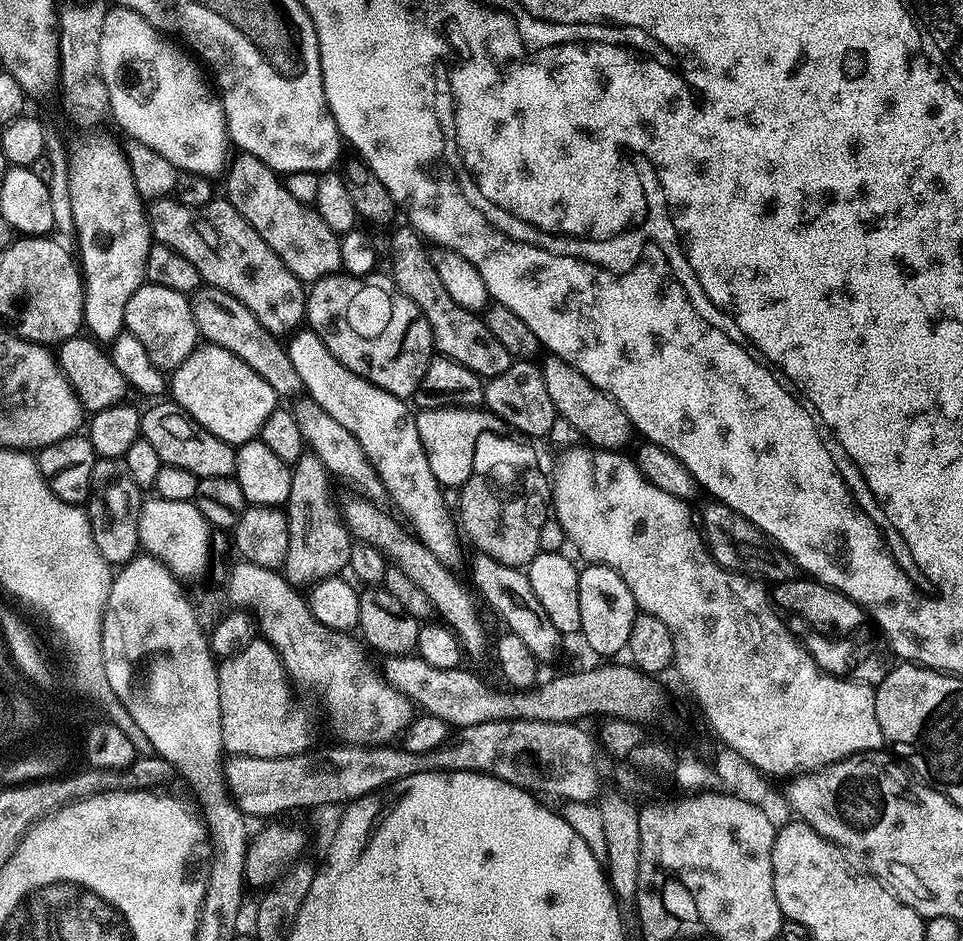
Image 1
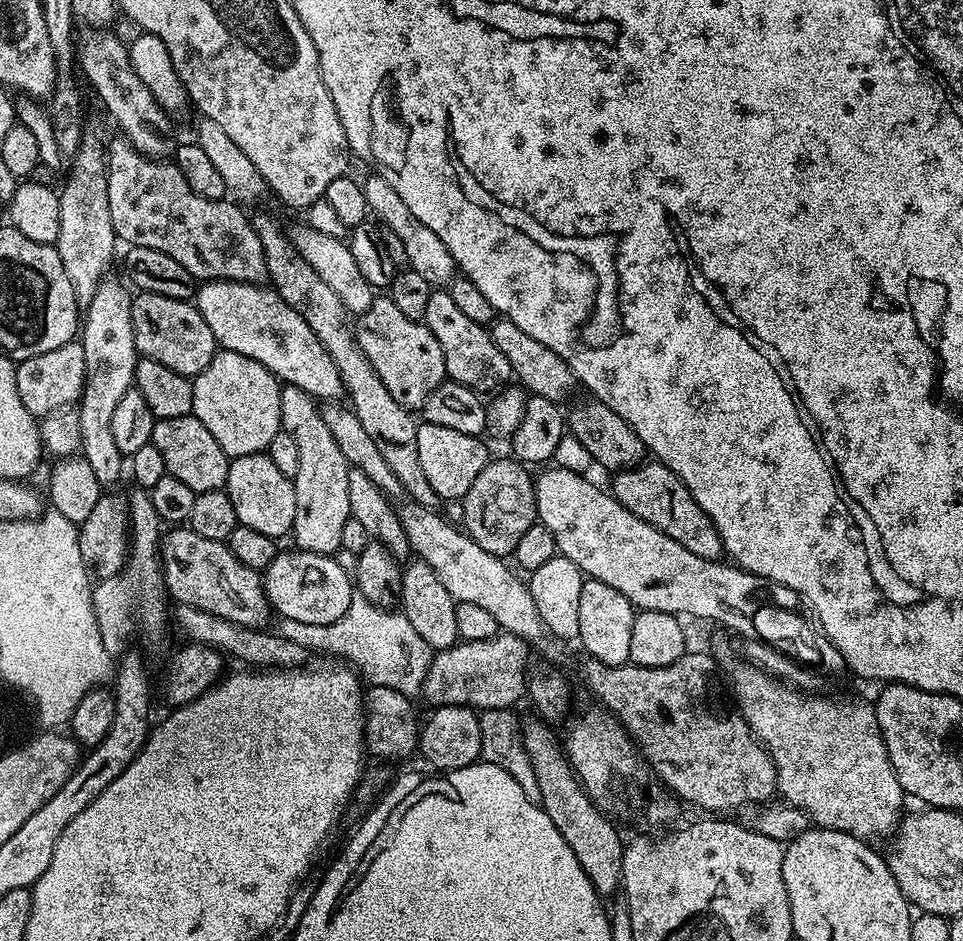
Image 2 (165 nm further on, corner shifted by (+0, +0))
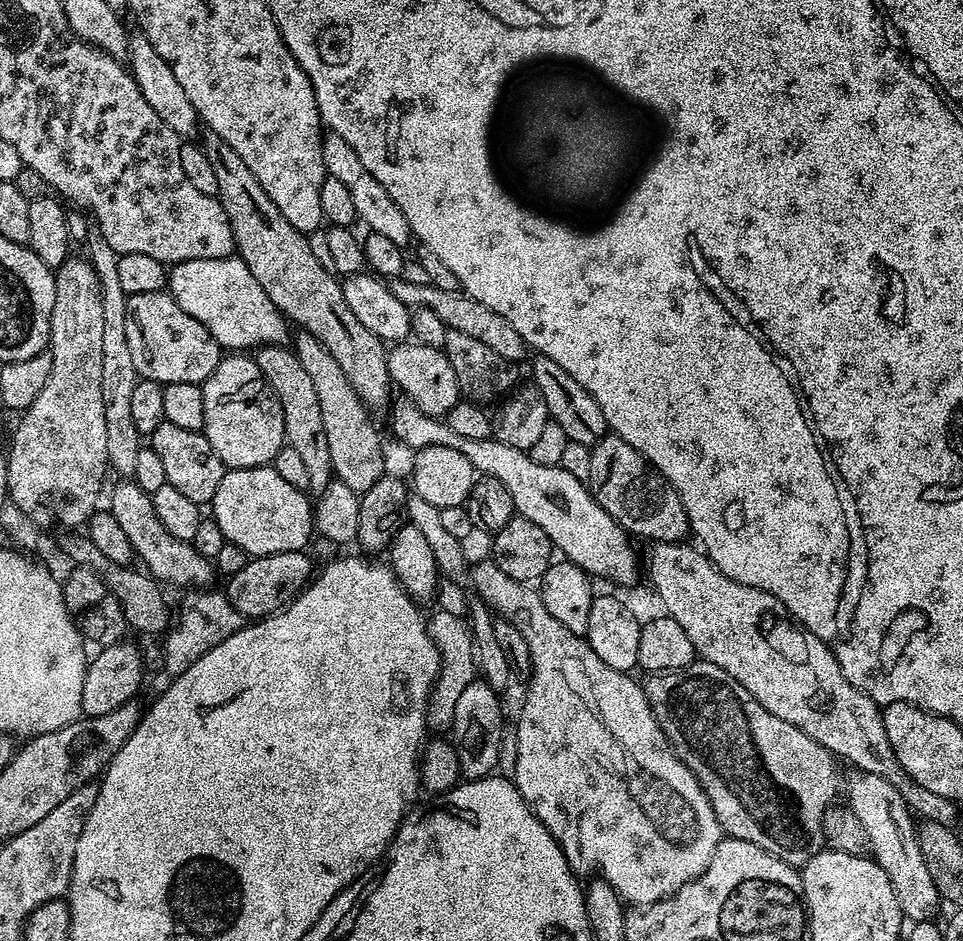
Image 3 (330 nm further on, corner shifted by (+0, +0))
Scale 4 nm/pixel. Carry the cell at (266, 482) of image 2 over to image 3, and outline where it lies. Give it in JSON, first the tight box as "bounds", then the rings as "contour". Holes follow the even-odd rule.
{"bounds":[210,466,314,557],"contour":[[[271,466],[234,468],[225,471],[211,502],[210,516],[218,522],[225,541],[242,546],[249,557],[304,552],[314,536],[314,508],[308,498],[289,486]]]}

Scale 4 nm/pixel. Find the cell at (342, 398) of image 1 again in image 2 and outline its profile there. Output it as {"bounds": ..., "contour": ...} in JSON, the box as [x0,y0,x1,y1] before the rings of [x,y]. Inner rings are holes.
{"bounds":[194,280,345,398],"contour":[[[206,280],[197,287],[194,303],[223,351],[246,354],[246,358],[266,366],[277,380],[298,386],[317,398],[345,395],[334,358],[318,342],[306,318],[294,306],[286,306],[275,288],[233,280]]]}

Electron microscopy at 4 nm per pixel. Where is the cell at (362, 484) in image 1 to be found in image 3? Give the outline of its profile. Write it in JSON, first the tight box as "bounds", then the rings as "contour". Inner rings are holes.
{"bounds":[470,558,722,906],"contour":[[[488,558],[481,564],[473,563],[470,571],[471,587],[474,592],[485,601],[488,608],[497,617],[510,620],[514,626],[518,626],[518,634],[522,634],[522,638],[526,638],[526,646],[530,650],[532,659],[532,671],[530,679],[527,681],[527,683],[529,682],[528,693],[524,696],[524,709],[521,710],[520,717],[516,720],[516,733],[514,733],[516,741],[514,783],[517,790],[538,818],[538,822],[542,822],[542,826],[546,826],[546,830],[550,830],[550,834],[558,842],[562,854],[566,854],[568,864],[577,877],[588,878],[595,874],[610,886],[614,886],[620,899],[628,906],[657,904],[659,900],[666,900],[673,896],[679,888],[686,886],[706,870],[710,858],[714,858],[714,850],[720,845],[722,829],[698,778],[694,778],[691,770],[678,759],[666,734],[662,734],[662,726],[658,726],[658,722],[654,718],[654,710],[646,698],[643,683],[639,679],[636,681],[635,675],[619,672],[606,666],[606,662],[602,662],[602,658],[598,658],[598,654],[594,654],[594,650],[588,645],[584,636],[576,636],[570,630],[566,630],[566,626],[562,626],[562,622],[558,622],[558,618],[554,618],[554,614],[550,614],[550,610],[546,610],[539,591],[531,583],[515,581],[514,578],[504,574],[499,566]]]}

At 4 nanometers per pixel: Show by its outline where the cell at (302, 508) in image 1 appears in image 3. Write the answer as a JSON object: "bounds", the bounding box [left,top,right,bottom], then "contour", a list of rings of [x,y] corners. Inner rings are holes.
{"bounds":[254,344,334,494],"contour":[[[264,344],[255,349],[254,359],[258,370],[262,370],[264,381],[272,388],[272,393],[278,398],[282,406],[282,418],[284,419],[284,439],[294,450],[298,450],[298,455],[303,459],[306,471],[310,474],[310,489],[316,494],[323,493],[324,489],[334,478],[332,463],[330,462],[330,445],[326,443],[326,430],[322,427],[322,410],[318,407],[318,394],[314,391],[314,382],[310,374],[306,374],[306,369],[302,367],[302,362],[298,362],[295,351],[284,344]]]}

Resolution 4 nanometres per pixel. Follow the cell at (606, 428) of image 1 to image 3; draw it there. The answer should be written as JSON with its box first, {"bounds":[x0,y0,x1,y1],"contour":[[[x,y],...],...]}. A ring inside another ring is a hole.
{"bounds":[390,278,530,362],"contour":[[[396,278],[391,281],[390,287],[394,298],[402,302],[409,310],[416,308],[429,308],[438,319],[445,325],[445,329],[462,334],[470,334],[470,338],[475,338],[477,342],[483,342],[490,346],[500,357],[513,362],[520,362],[524,355],[529,355],[530,349],[525,344],[522,334],[502,318],[502,314],[494,314],[490,306],[482,306],[475,298],[460,292],[451,292],[450,290],[438,290],[433,284],[426,286],[414,286],[414,282],[406,282],[402,278]]]}

